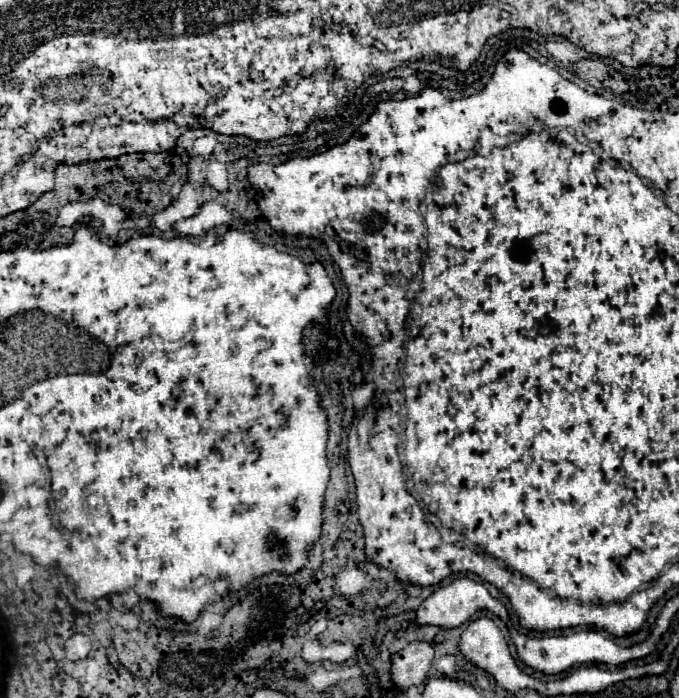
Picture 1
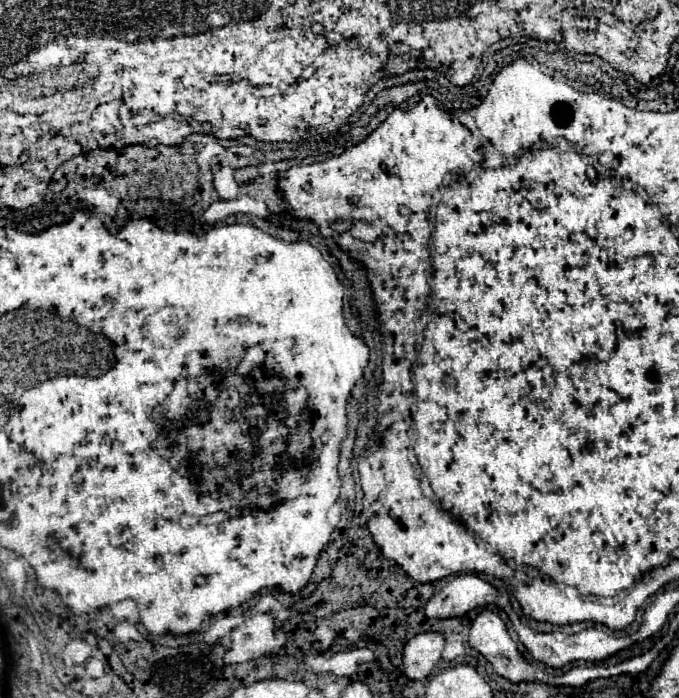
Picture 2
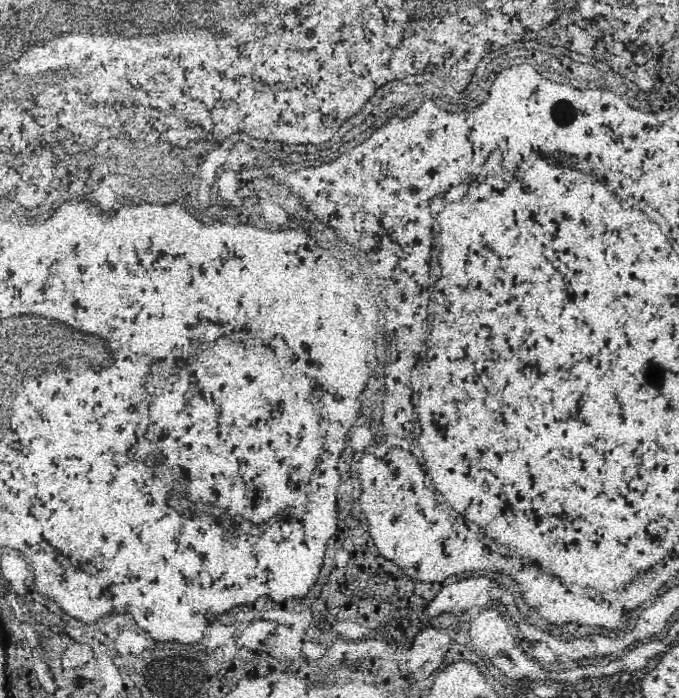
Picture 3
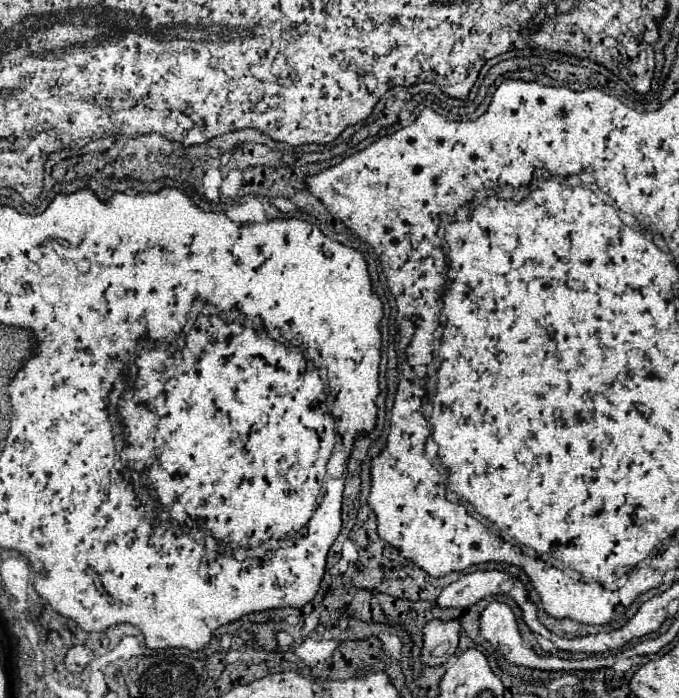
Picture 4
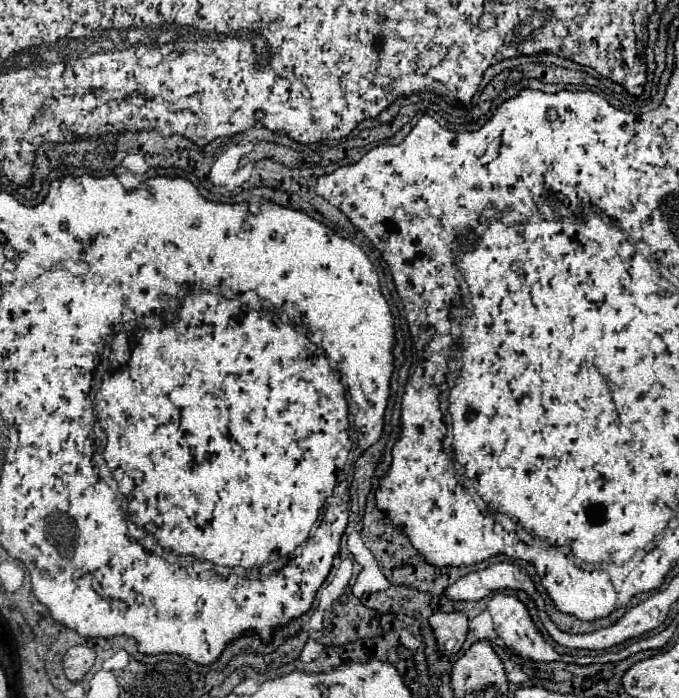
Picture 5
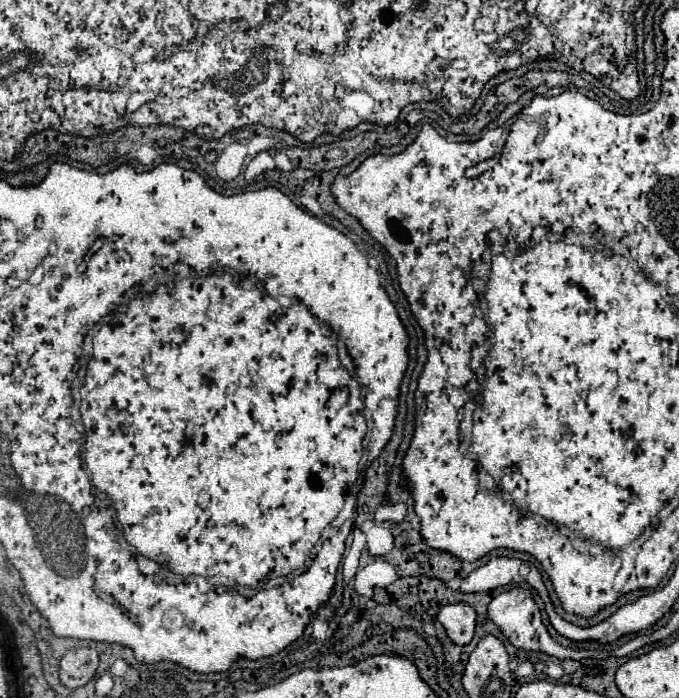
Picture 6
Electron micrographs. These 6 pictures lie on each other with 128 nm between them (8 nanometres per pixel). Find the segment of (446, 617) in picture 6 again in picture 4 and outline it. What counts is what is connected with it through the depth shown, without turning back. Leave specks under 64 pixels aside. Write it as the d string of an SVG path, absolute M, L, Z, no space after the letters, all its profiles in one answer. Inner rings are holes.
M432 620L424 626L422 662L426 666L442 666L458 648L458 620Z

